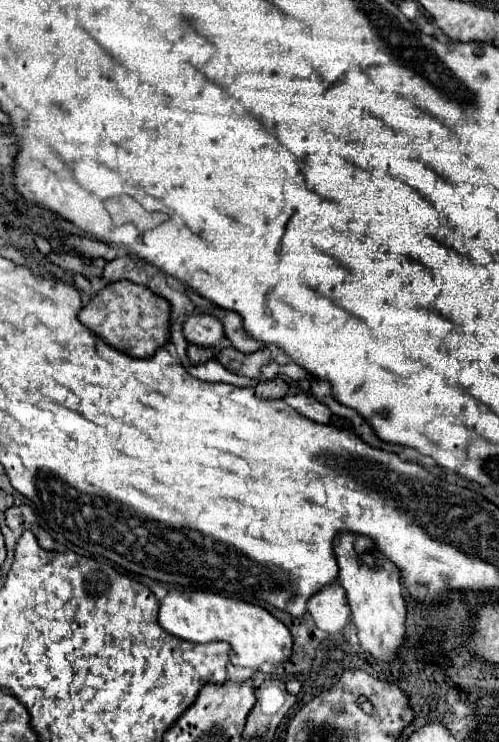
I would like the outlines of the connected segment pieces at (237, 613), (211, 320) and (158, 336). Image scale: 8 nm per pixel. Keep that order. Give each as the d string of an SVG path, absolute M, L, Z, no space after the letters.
M171 590L159 608L159 624L173 636L189 642L229 642L231 644L231 662L235 666L245 666L255 672L263 664L283 664L293 654L293 636L283 622L271 616L265 608L231 600L211 592L191 592L191 590Z
M211 314L189 316L183 324L183 332L191 344L205 348L219 348L219 344L225 340L223 324Z
M129 280L107 284L83 310L79 320L103 342L117 348L119 352L131 358L149 358L155 350L171 342L171 304L159 294L151 292L145 286L133 284Z

